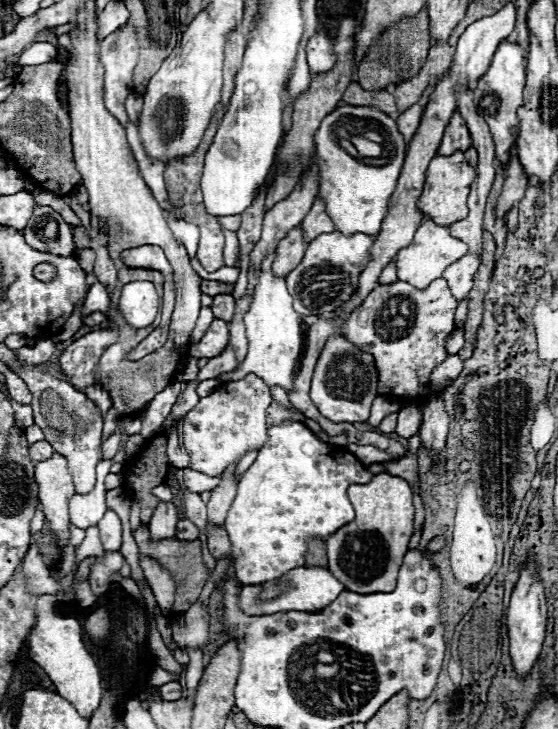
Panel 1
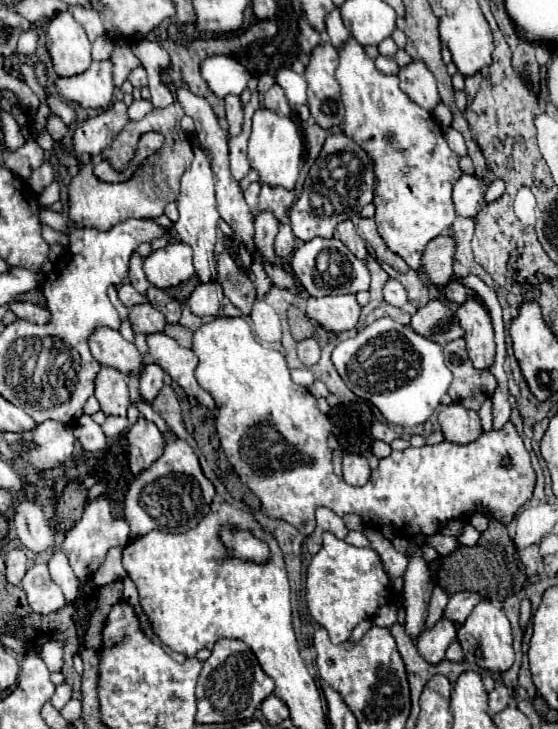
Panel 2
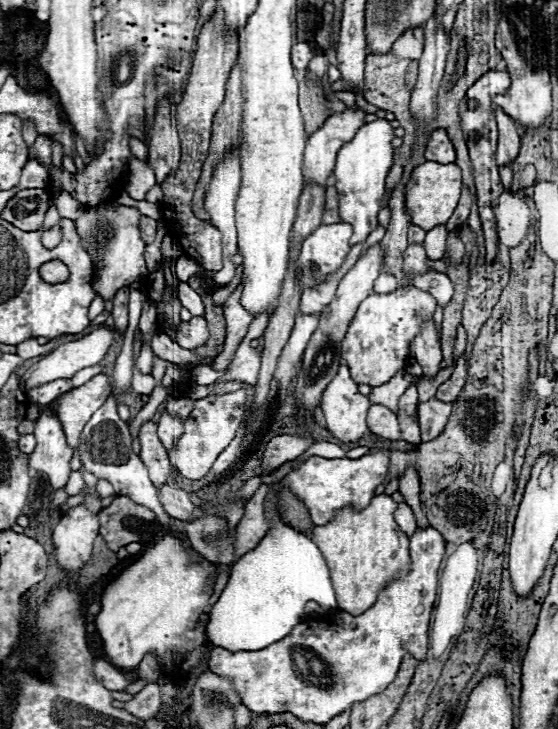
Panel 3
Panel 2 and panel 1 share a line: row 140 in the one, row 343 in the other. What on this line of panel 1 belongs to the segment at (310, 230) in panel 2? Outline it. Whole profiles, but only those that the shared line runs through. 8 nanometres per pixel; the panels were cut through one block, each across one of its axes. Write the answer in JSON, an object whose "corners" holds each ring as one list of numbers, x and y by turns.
{"corners":[[332,334,326,340,324,350,320,352,312,378,310,396,316,408,322,412,322,416,336,424,366,422,370,416,372,400,378,396,378,368,374,356,356,348,342,334]]}

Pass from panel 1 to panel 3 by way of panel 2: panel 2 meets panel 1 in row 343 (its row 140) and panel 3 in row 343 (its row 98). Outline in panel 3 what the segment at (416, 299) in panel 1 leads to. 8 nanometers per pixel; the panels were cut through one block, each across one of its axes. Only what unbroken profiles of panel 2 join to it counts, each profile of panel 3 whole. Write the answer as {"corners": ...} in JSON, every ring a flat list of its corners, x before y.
{"corners":[[414,286,396,288,388,294,368,296,360,304,342,342,342,360,348,364,352,378,358,384,380,386,386,384,396,372,404,370,410,356,410,342,420,334,422,324,432,320,434,310,434,296]]}

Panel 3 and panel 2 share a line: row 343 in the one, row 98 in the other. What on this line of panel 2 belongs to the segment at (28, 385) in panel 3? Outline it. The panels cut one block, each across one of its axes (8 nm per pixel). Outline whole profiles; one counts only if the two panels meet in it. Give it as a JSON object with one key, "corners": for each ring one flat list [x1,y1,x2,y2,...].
{"corners":[[94,60,92,66,78,76,58,78,58,92,84,108,108,108,114,94,114,74,112,60]]}

